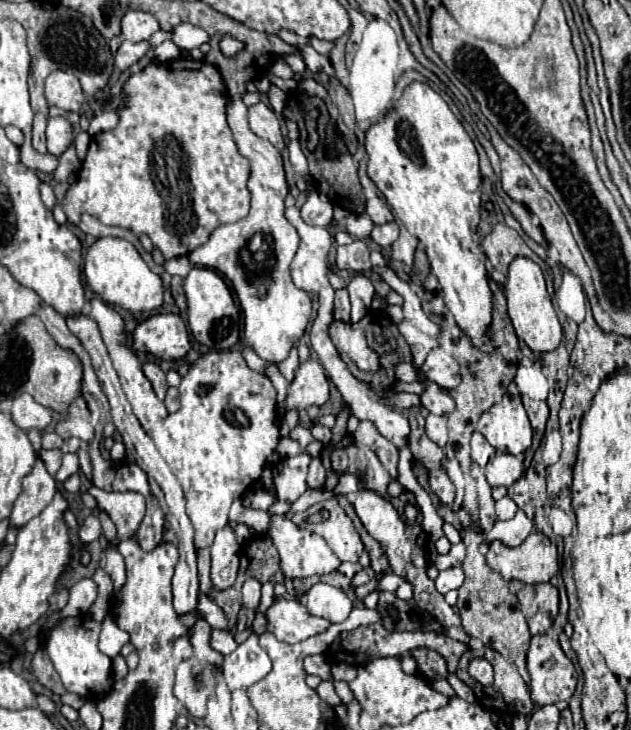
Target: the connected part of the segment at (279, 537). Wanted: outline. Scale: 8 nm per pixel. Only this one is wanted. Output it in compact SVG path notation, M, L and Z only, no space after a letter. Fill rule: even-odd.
M272 516L272 524L270 524L270 532L268 534L274 540L274 546L278 548L280 568L282 568L284 576L290 578L290 580L294 580L294 578L308 578L308 576L314 576L314 574L322 576L322 574L330 574L332 570L340 568L340 560L328 548L328 544L324 542L322 536L318 536L318 534L314 534L310 530L298 528L286 516Z

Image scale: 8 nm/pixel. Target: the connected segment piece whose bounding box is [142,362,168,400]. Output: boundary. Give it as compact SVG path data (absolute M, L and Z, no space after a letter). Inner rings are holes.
M146 362L146 364L142 366L142 370L144 370L146 378L152 382L152 388L154 388L156 396L158 396L160 400L164 400L164 394L166 394L166 390L168 390L168 384L166 384L166 376L164 376L162 368L160 368L156 362Z

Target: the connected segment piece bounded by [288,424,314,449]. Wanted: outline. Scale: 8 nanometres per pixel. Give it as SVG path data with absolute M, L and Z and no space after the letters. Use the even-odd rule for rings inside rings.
M296 426L288 435L290 438L294 438L294 440L300 442L300 446L302 449L306 448L310 442L314 442L314 436L312 436L312 432L308 430L308 428L304 428L304 426Z

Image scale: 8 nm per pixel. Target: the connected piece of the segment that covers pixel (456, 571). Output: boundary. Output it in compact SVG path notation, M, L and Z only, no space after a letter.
M460 566L448 568L448 570L444 570L444 572L438 574L438 578L436 578L436 590L442 592L442 594L446 594L448 590L460 588L462 582L464 582L464 570Z

